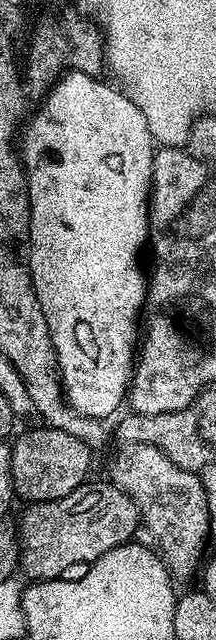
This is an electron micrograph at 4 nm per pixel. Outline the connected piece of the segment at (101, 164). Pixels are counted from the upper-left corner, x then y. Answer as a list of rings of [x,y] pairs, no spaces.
[[[68,70],[60,77],[22,127],[21,161],[23,173],[27,176],[27,195],[31,205],[31,223],[27,233],[31,251],[25,257],[25,262],[29,267],[35,295],[41,304],[41,312],[45,312],[45,324],[49,324],[49,336],[59,361],[59,376],[63,380],[67,405],[86,418],[107,420],[122,402],[124,405],[128,397],[133,363],[137,357],[137,343],[141,338],[141,315],[145,310],[149,278],[145,273],[144,263],[143,266],[139,263],[139,253],[142,250],[144,253],[149,242],[147,211],[151,197],[151,165],[157,146],[141,108],[137,108],[137,104],[133,104],[133,100],[129,100],[122,89],[116,88],[110,81],[102,82],[101,79],[102,77],[76,70]]]

